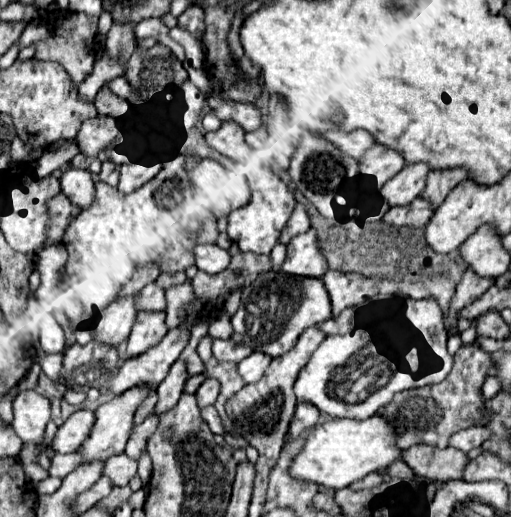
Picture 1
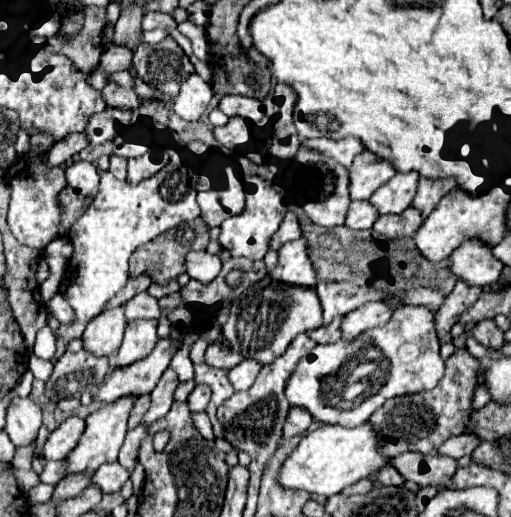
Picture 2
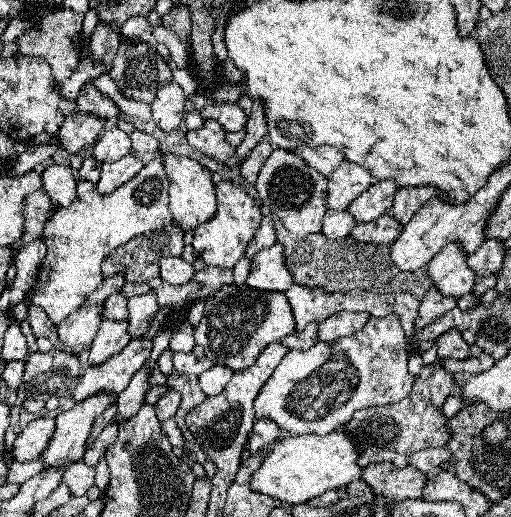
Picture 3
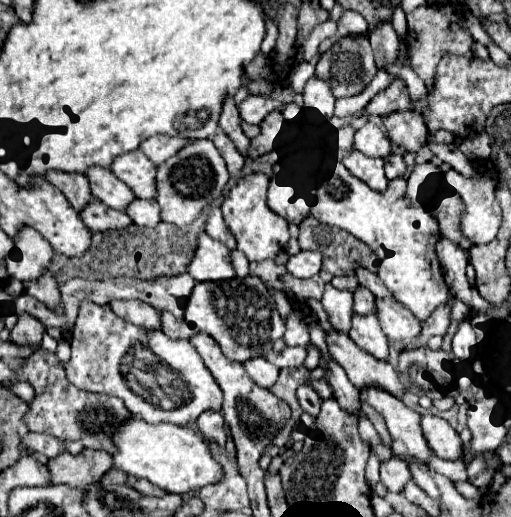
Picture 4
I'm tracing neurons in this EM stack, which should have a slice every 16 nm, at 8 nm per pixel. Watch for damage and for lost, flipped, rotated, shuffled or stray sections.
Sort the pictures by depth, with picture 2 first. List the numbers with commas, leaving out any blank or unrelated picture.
2, 1, 3, 4

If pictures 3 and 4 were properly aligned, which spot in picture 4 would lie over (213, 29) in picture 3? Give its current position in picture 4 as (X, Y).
(275, 22)

